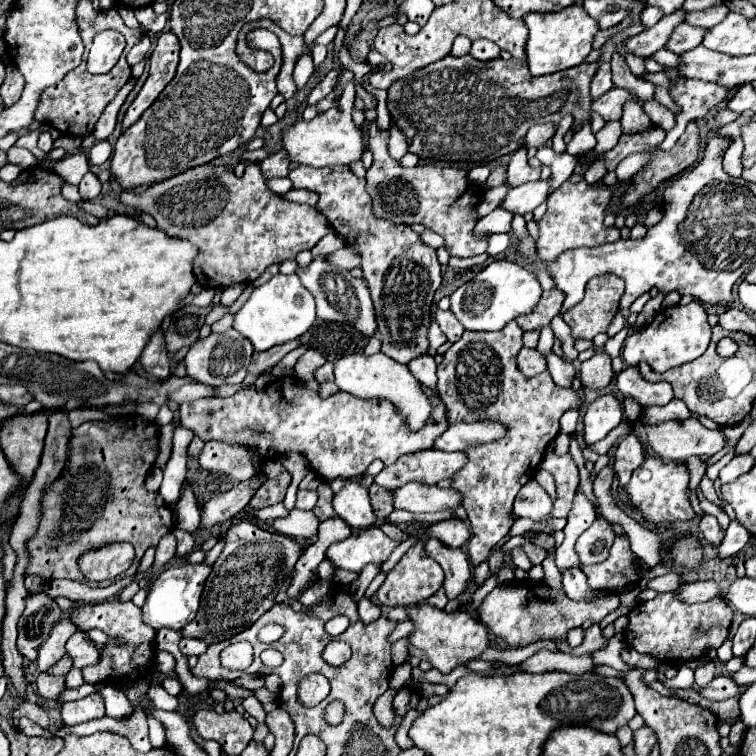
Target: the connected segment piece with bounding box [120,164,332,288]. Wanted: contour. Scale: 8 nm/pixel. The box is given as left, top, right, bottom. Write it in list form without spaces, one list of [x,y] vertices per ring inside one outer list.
[[[250,164],[242,178],[238,178],[232,170],[224,166],[198,166],[160,184],[154,184],[142,194],[122,190],[120,200],[132,210],[144,210],[154,216],[158,228],[164,230],[168,236],[182,238],[198,246],[198,256],[194,260],[194,276],[202,288],[228,288],[234,284],[252,282],[260,278],[268,266],[296,258],[298,252],[314,248],[322,236],[332,232],[330,222],[316,208],[288,202],[278,194],[270,192],[258,164]]]

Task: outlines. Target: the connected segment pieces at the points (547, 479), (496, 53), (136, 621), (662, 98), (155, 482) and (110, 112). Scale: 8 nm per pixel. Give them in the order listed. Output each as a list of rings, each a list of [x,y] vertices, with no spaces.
[[[538,470],[536,472],[536,480],[544,486],[544,490],[546,492],[550,492],[550,498],[554,498],[554,494],[556,494],[556,486],[554,486],[554,478],[550,476],[550,472],[546,472],[546,470]]]
[[[478,39],[472,42],[470,54],[477,60],[486,62],[500,57],[500,48],[492,41]]]
[[[112,598],[106,602],[98,602],[98,604],[78,604],[70,612],[70,620],[79,630],[88,632],[90,628],[98,628],[98,630],[106,632],[110,638],[100,652],[100,662],[84,668],[86,682],[90,682],[90,684],[110,682],[110,684],[126,686],[126,682],[134,684],[142,678],[146,680],[146,676],[152,674],[154,652],[156,652],[154,650],[156,630],[142,622],[140,608],[134,606],[132,602],[122,602],[120,598]]]
[[[656,86],[654,92],[654,100],[658,100],[658,102],[662,102],[664,106],[670,109],[674,114],[680,112],[680,108],[674,104],[674,101],[671,99],[667,89]]]
[[[154,466],[146,478],[146,490],[150,492],[156,492],[160,488],[160,482],[162,482],[162,470],[158,466]]]
[[[128,80],[128,82],[120,88],[120,92],[116,94],[116,98],[104,108],[100,120],[98,120],[96,128],[94,128],[94,136],[96,136],[96,140],[106,140],[106,138],[114,132],[114,128],[116,128],[116,120],[118,120],[118,112],[120,112],[122,104],[124,104],[124,100],[128,98],[128,94],[130,94],[132,88],[134,88],[134,80]]]

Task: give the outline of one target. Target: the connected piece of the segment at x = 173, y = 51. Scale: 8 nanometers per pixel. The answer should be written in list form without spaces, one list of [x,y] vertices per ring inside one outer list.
[[[162,32],[150,56],[150,76],[142,86],[138,98],[128,108],[124,116],[124,128],[134,124],[142,116],[142,112],[152,106],[152,102],[158,98],[164,86],[174,78],[178,66],[178,52],[180,52],[178,38],[172,32]]]

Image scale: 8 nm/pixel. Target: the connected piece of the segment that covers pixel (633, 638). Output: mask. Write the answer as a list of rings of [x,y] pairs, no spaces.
[[[674,592],[658,594],[654,600],[640,602],[628,614],[628,626],[624,630],[626,644],[638,654],[654,656],[660,660],[696,660],[708,650],[716,650],[724,644],[732,626],[732,608],[724,598],[712,598],[708,602],[684,604]]]

